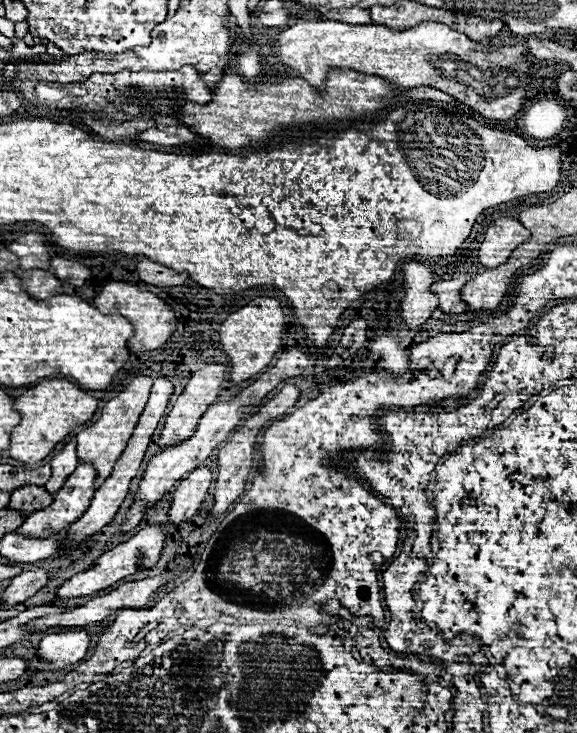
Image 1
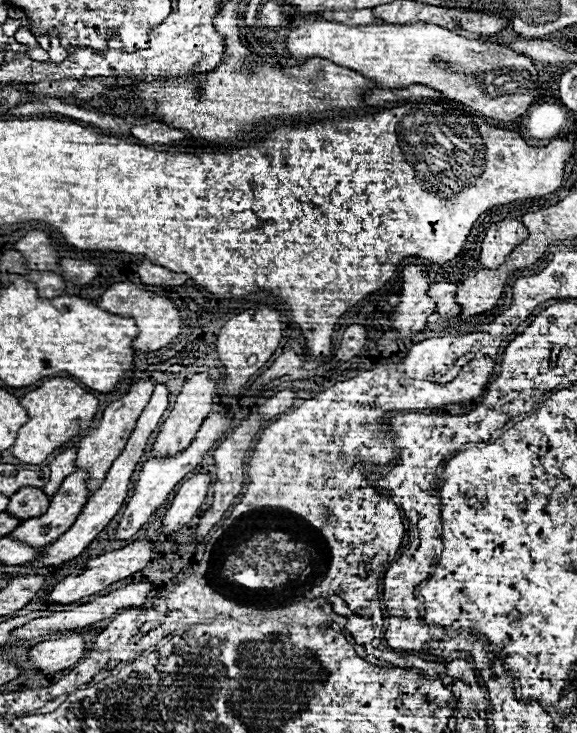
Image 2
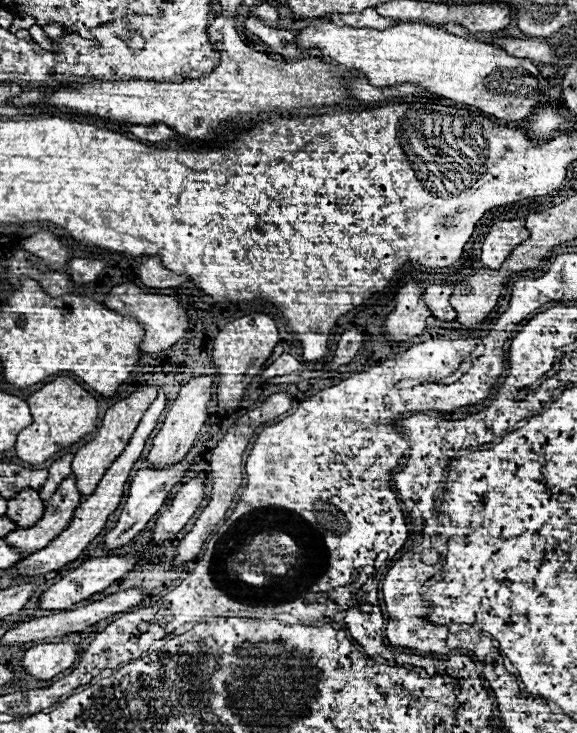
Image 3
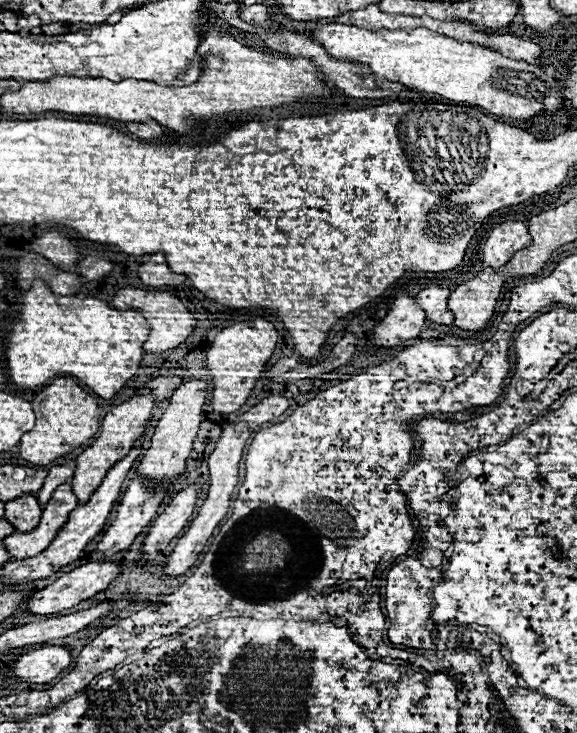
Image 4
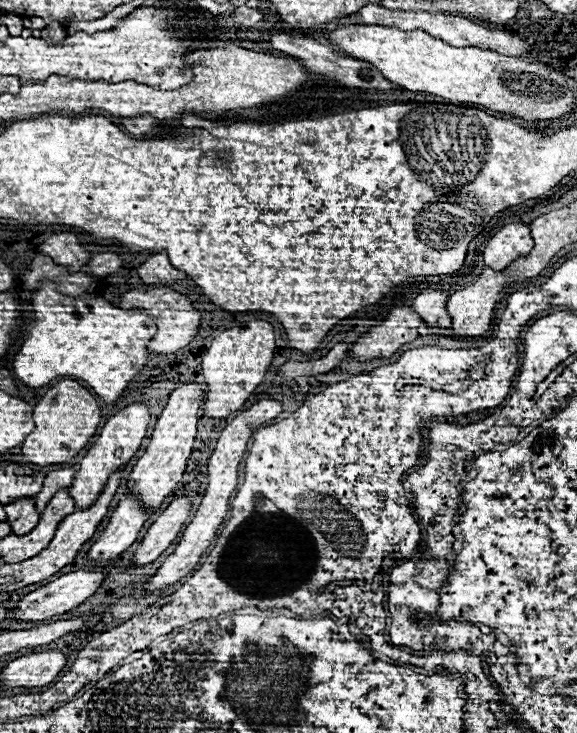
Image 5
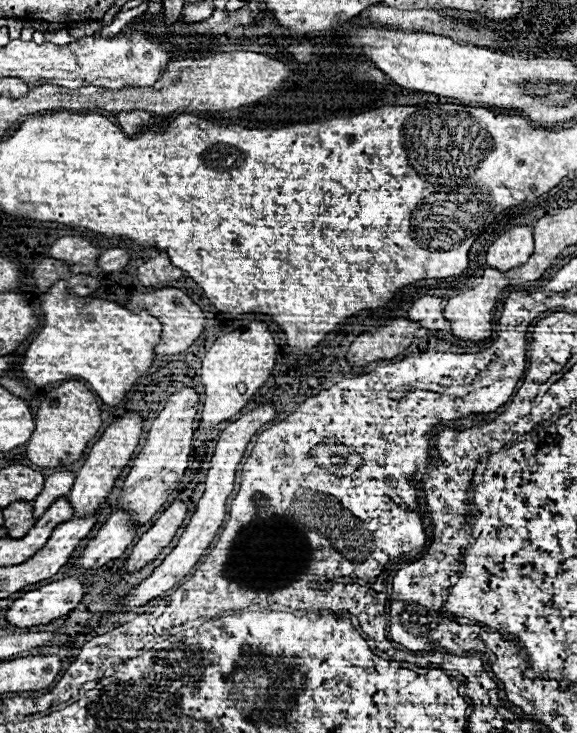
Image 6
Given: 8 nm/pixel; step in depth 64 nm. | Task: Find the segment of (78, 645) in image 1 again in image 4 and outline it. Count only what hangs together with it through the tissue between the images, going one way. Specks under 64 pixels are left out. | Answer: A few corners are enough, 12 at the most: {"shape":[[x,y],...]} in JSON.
{"shape":[[42,646],[20,656],[12,676],[48,684],[72,664],[70,648]]}

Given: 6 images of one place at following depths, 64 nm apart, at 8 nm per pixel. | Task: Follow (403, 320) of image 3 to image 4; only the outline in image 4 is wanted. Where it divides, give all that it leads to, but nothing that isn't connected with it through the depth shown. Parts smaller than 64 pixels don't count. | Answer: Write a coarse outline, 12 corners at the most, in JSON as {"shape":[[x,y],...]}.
{"shape":[[400,292],[374,328],[372,344],[400,346],[418,338],[426,312]]}

